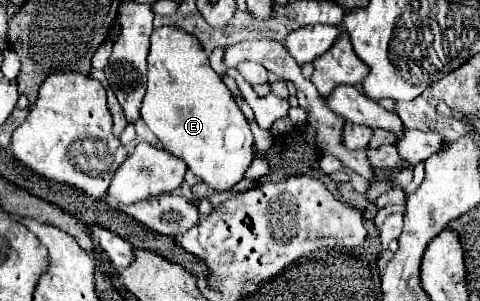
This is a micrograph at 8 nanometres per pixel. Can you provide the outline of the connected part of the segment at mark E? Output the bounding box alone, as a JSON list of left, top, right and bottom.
[141,26,253,190]

